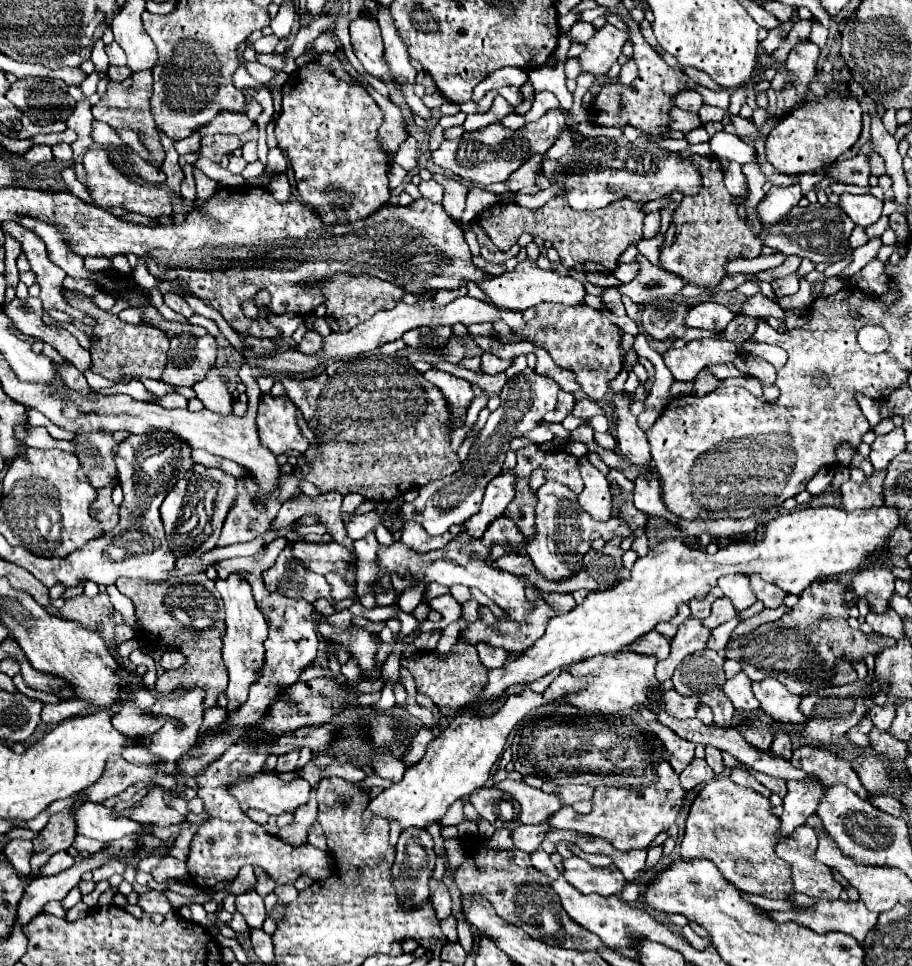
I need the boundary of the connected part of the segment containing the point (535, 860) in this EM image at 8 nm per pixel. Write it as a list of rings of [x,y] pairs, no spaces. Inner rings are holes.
[[[538,848],[534,854],[530,854],[530,858],[532,858],[532,864],[534,864],[534,868],[536,870],[540,870],[540,872],[544,872],[544,874],[548,874],[552,880],[556,880],[558,878],[558,870],[556,870],[556,866],[552,864],[552,860],[550,860],[550,856],[542,850],[542,848]]]

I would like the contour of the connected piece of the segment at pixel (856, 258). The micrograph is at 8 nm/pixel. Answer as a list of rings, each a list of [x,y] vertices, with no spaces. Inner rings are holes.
[[[870,238],[868,244],[856,248],[850,266],[846,266],[846,268],[840,272],[840,278],[842,278],[842,276],[844,276],[844,278],[852,278],[854,274],[858,274],[858,272],[860,272],[860,270],[862,270],[862,268],[872,260],[872,258],[876,258],[880,246],[882,246],[880,238]]]

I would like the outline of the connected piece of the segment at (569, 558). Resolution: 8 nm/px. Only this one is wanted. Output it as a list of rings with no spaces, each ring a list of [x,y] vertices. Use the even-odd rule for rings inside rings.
[[[546,482],[538,488],[538,506],[536,506],[536,536],[528,538],[528,556],[534,562],[534,568],[550,582],[562,582],[582,568],[582,558],[590,550],[592,540],[604,538],[606,542],[612,538],[628,538],[632,536],[630,524],[618,516],[604,524],[596,524],[578,504],[576,494],[570,488],[564,488],[556,482]]]

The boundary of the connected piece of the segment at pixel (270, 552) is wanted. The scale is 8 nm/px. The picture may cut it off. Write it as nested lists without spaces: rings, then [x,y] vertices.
[[[276,538],[272,544],[266,546],[264,554],[262,556],[248,556],[248,558],[230,558],[230,560],[222,560],[220,564],[216,564],[216,570],[220,576],[230,576],[230,574],[240,574],[244,576],[250,586],[252,586],[252,592],[254,592],[254,600],[256,604],[260,604],[266,594],[270,594],[264,586],[264,580],[262,580],[262,570],[266,570],[274,560],[276,556],[280,554],[280,550],[286,546],[286,538]]]

